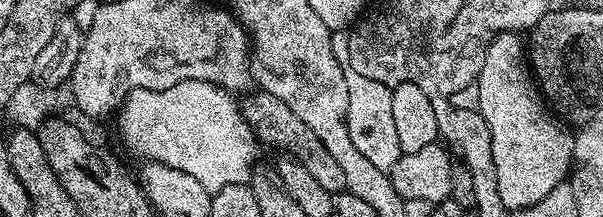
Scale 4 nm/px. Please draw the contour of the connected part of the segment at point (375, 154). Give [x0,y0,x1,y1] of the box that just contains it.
[332,30,402,173]

